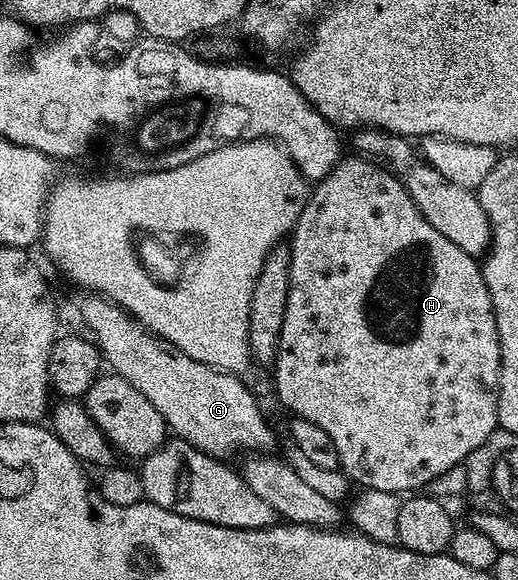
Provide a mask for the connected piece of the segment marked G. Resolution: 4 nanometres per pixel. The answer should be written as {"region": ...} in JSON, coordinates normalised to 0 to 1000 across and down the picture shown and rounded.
{"region":[[[158,507],[151,517],[151,538],[166,557],[164,571],[189,595],[189,605],[195,607],[210,640],[218,647],[239,652],[255,666],[263,666],[263,672],[270,672],[270,679],[278,679],[278,686],[286,686],[286,693],[293,693],[293,700],[309,707],[309,714],[320,722],[322,740],[338,753],[361,759],[373,772],[382,772],[394,783],[415,790],[444,790],[436,786],[448,784],[450,779],[506,783],[527,774],[521,771],[529,766],[529,745],[521,740],[521,731],[514,726],[496,686],[483,678],[481,666],[467,657],[473,653],[461,652],[450,641],[432,641],[427,634],[378,624],[378,617],[359,610],[338,593],[311,586],[301,574],[278,564],[232,526],[195,507]]]}

